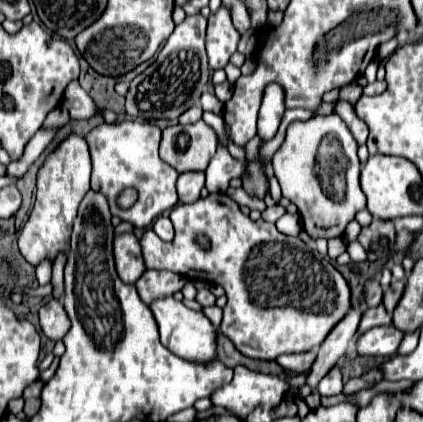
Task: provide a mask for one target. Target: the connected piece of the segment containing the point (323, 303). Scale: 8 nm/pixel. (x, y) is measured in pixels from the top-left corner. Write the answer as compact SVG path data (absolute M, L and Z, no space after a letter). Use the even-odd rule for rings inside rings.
M215 192L193 204L177 204L171 210L169 218L175 226L173 242L163 242L151 228L143 232L141 248L145 266L153 270L171 270L187 276L189 280L201 276L209 284L223 286L227 306L223 308L223 322L219 330L221 334L231 338L241 354L257 360L275 360L281 354L315 350L323 344L325 336L329 336L333 324L337 324L337 320L341 320L345 312L349 312L351 288L343 274L331 262L321 262L303 240L281 234L275 224L265 220L253 222L227 194ZM197 234L205 234L211 240L209 250L201 250L195 246L193 240Z

